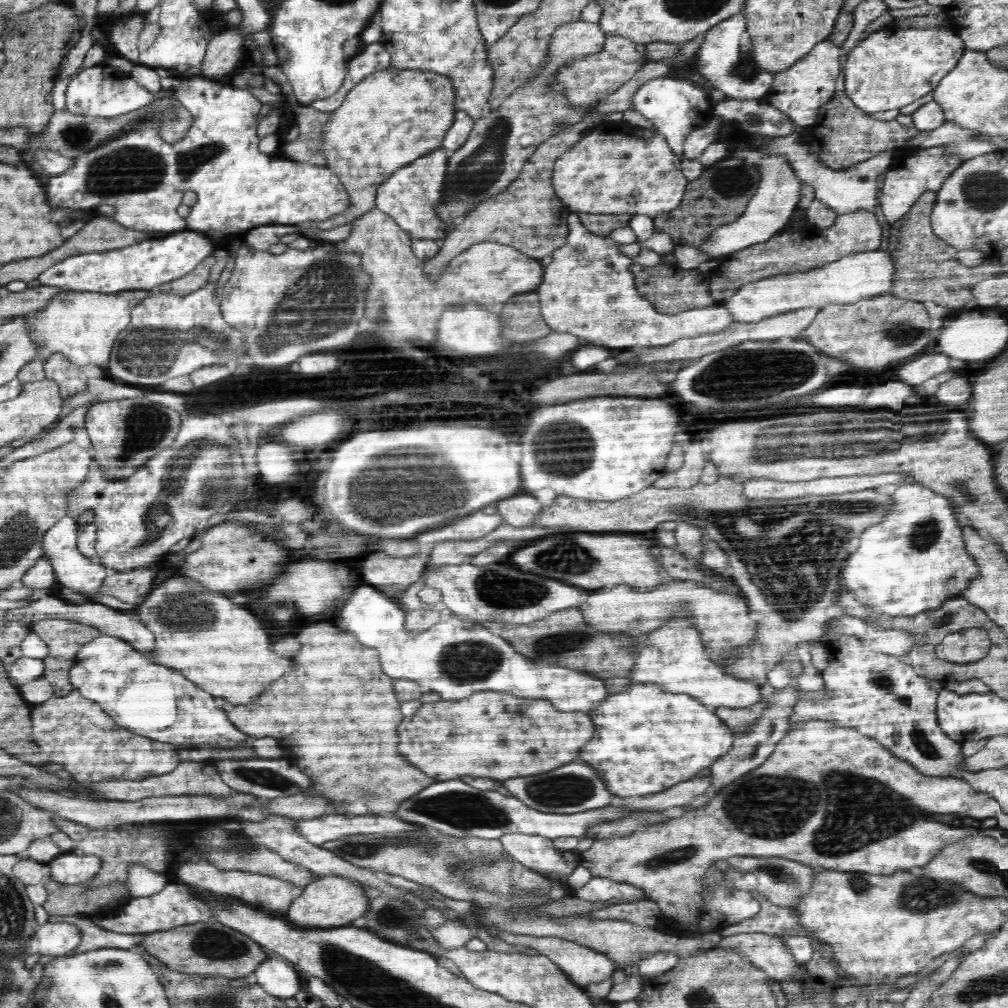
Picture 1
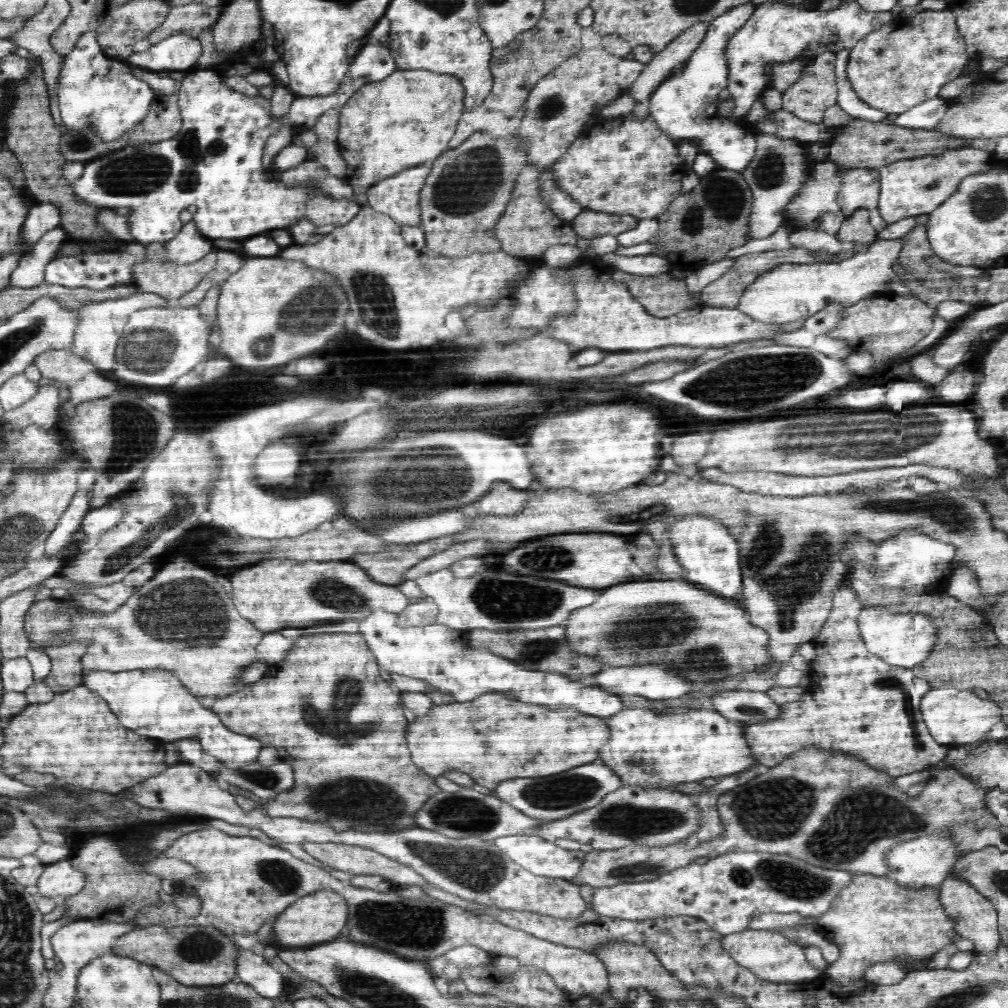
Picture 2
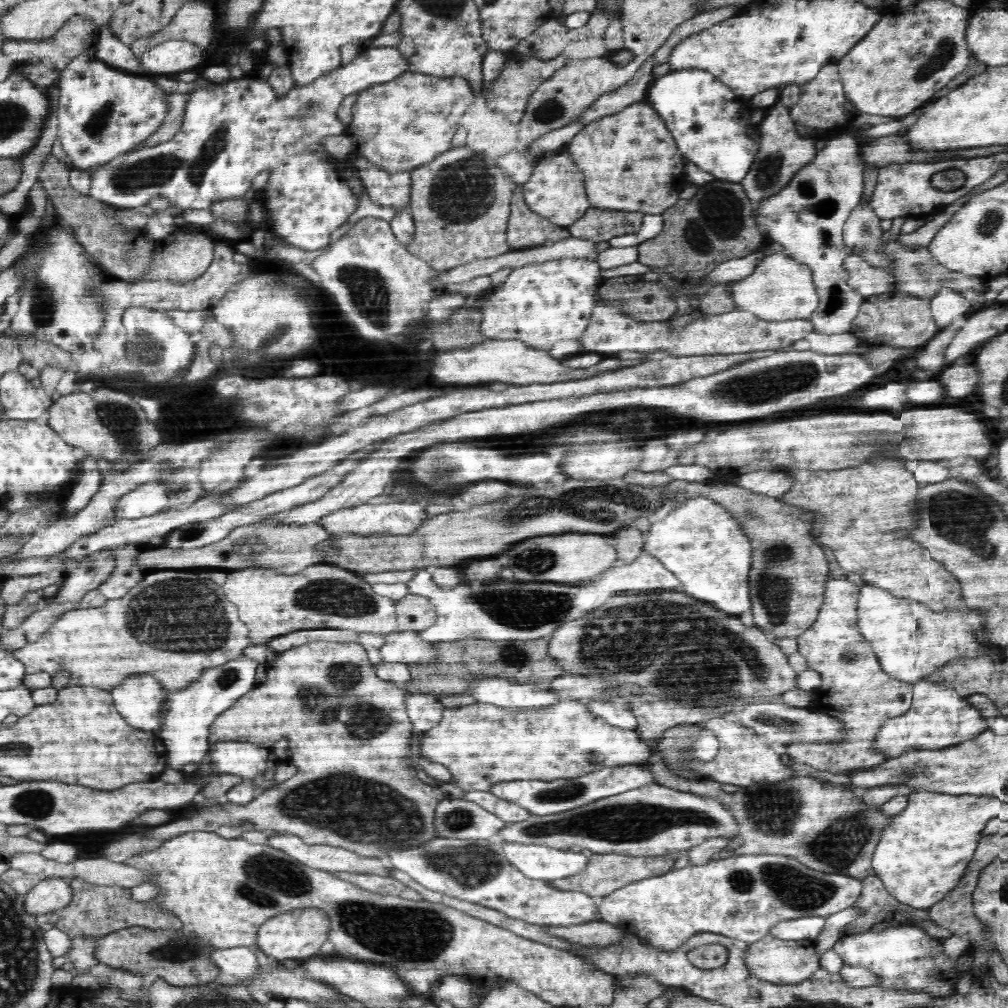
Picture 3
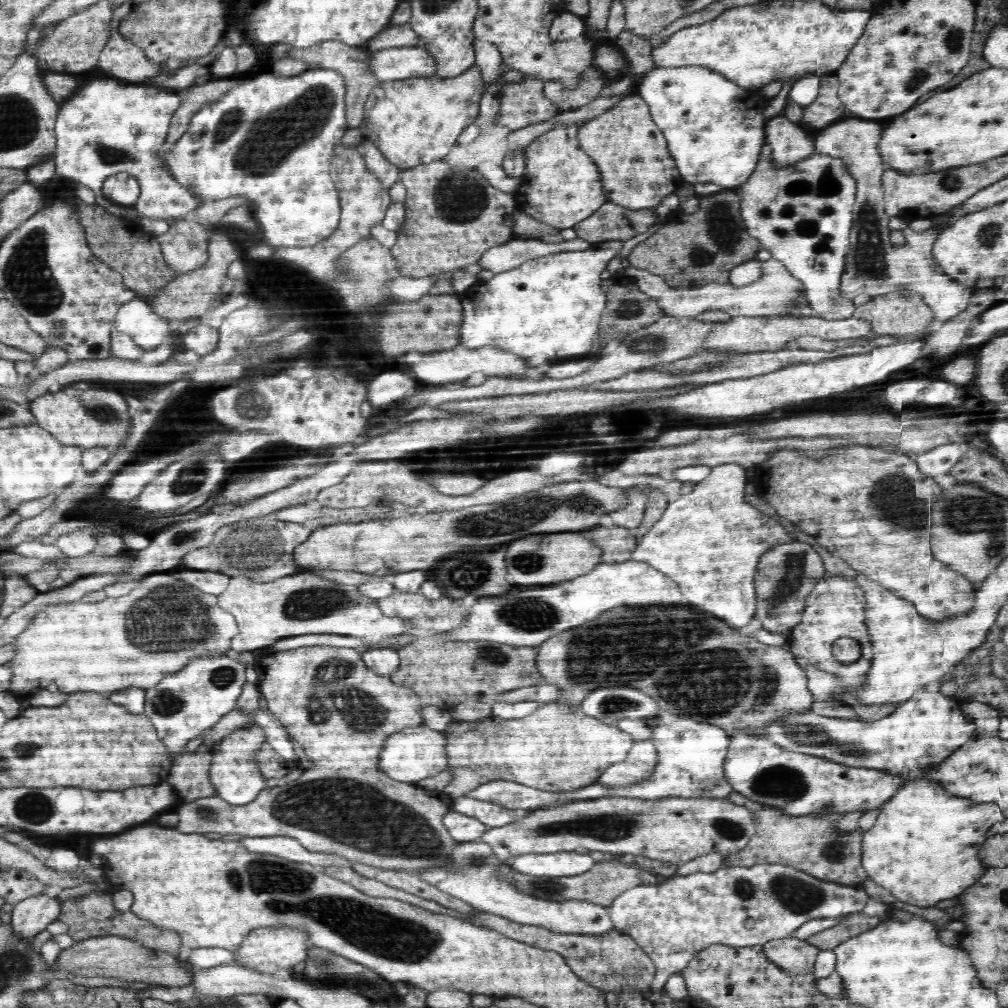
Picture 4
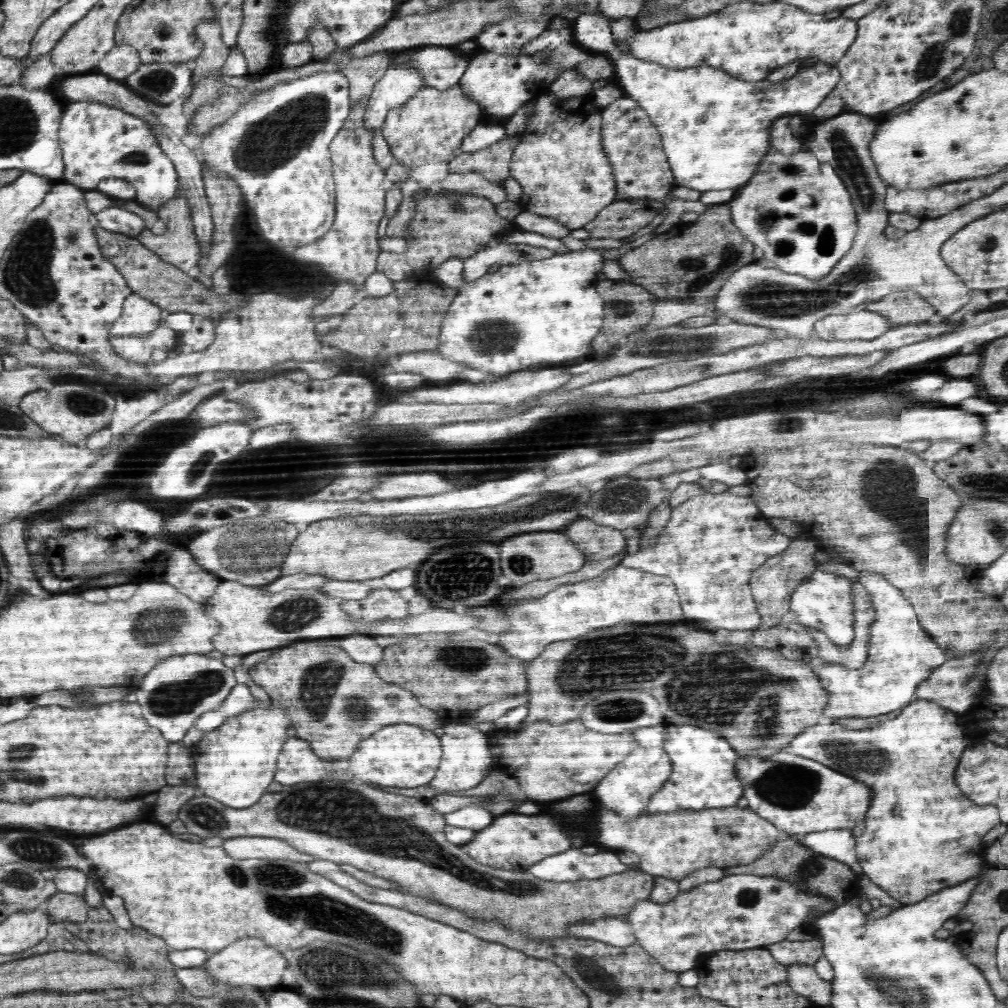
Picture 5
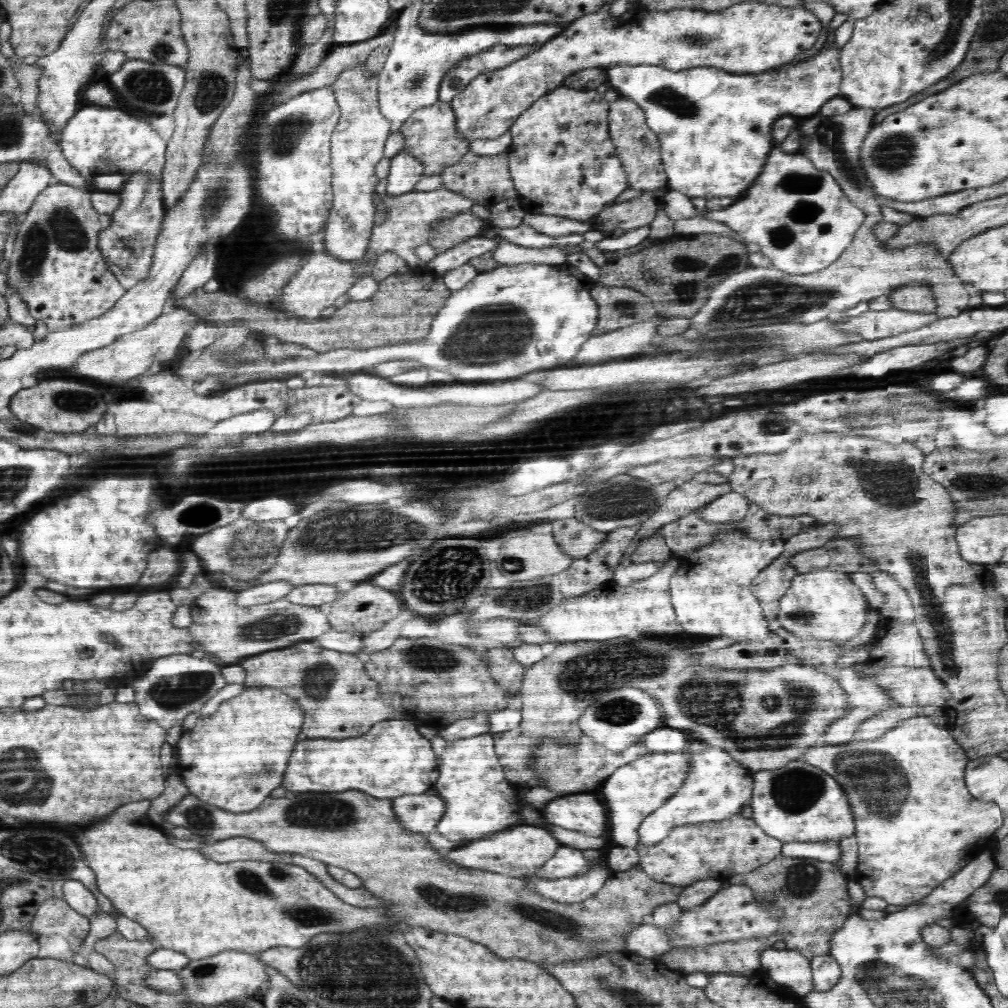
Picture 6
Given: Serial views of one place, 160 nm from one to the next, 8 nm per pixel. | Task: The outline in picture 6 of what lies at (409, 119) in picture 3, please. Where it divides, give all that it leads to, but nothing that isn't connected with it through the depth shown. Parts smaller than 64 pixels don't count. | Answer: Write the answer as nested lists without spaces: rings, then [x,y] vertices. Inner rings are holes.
[[[434,102],[432,106],[418,108],[406,122],[400,126],[399,132],[406,139],[404,149],[424,163],[424,175],[441,175],[448,166],[456,164],[464,154],[470,151],[470,142],[459,138],[456,130],[457,118],[454,116],[450,102]]]

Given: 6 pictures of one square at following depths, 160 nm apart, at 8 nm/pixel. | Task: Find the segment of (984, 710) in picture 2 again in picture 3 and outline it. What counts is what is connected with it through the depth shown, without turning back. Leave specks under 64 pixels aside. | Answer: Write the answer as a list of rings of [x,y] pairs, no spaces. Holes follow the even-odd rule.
[[[922,680],[913,684],[913,701],[912,706],[900,716],[889,718],[877,732],[877,737],[873,742],[873,749],[885,754],[887,758],[894,759],[901,757],[902,754],[910,750],[940,750],[945,749],[960,742],[966,742],[978,736],[990,728],[979,710],[968,704],[966,697],[959,695],[953,688],[936,684],[934,682]]]

